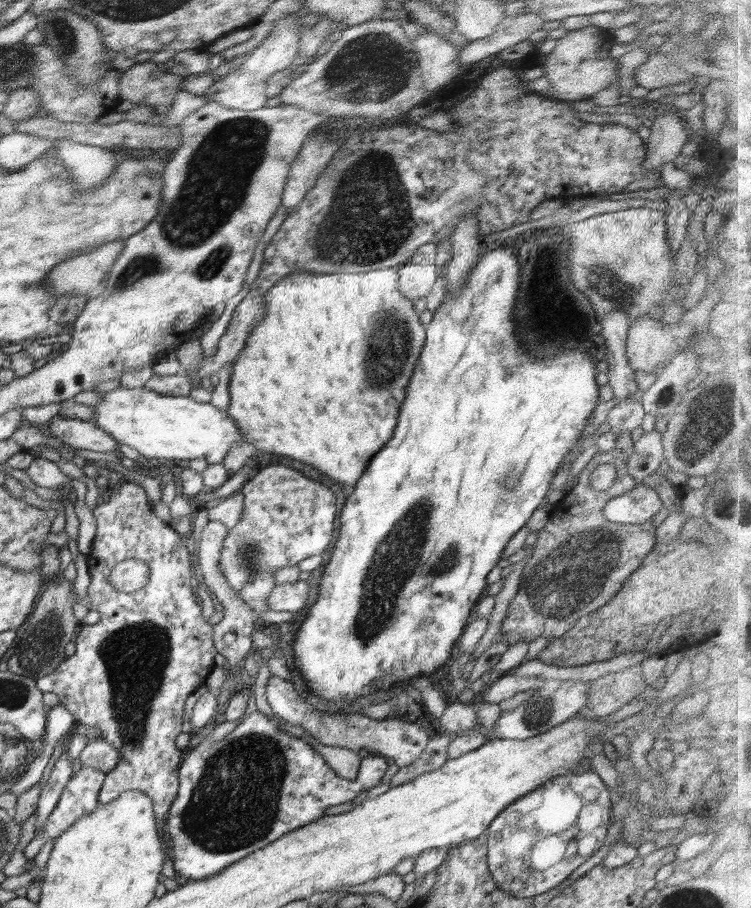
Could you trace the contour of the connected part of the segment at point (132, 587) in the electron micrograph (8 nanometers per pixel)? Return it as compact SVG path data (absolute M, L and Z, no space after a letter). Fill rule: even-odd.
M132 558L116 564L108 576L108 581L118 590L131 593L142 589L148 583L150 568L144 560Z

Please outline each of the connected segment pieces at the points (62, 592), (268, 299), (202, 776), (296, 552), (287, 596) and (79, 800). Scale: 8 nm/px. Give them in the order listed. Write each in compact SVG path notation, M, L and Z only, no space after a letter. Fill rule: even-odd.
M61 578L60 582L53 580L47 584L47 589L34 604L32 612L28 614L25 626L16 630L16 640L4 659L9 672L36 681L38 677L53 672L58 664L66 659L64 647L74 640L81 627L81 622L74 614L74 603L79 602L80 597L74 593L73 587L74 582L70 582L68 578Z
M396 267L355 274L296 272L264 294L266 314L232 363L228 380L228 416L247 443L257 450L308 464L344 489L354 488L370 459L393 435L400 403L425 342L420 313L398 290L398 280Z
M256 709L226 738L213 740L212 736L209 736L193 749L185 751L179 768L178 792L167 814L165 828L174 844L172 856L177 878L193 881L214 876L282 835L323 818L324 810L328 807L352 801L361 790L381 784L382 776L390 765L388 759L363 754L356 779L342 779L327 766L324 758L315 752L313 746L282 730L283 723L279 717L267 718Z
M274 464L259 469L254 478L245 482L239 491L244 496L242 516L238 524L235 524L224 537L224 545L218 559L220 572L226 576L226 582L236 594L239 594L240 590L248 584L252 571L268 570L277 574L276 570L280 570L282 566L297 566L299 562L310 556L324 554L332 544L338 506L336 494L328 486L307 478L290 466Z
M298 581L294 584L275 584L266 604L274 612L300 612L310 598L310 584Z
M81 766L73 774L56 804L56 809L46 820L42 835L35 836L26 846L24 854L29 860L40 852L44 843L67 832L76 820L91 814L99 805L98 796L106 773Z

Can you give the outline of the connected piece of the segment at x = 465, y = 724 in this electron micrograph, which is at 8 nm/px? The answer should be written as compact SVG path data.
M454 695L448 697L444 714L440 716L440 725L448 732L465 735L466 732L474 731L477 722L477 705L462 703Z

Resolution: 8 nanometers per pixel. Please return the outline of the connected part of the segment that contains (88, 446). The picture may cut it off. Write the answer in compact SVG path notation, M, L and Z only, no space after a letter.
M58 414L49 421L49 431L50 436L60 438L64 445L71 448L94 452L119 450L119 442L91 421L69 419Z

